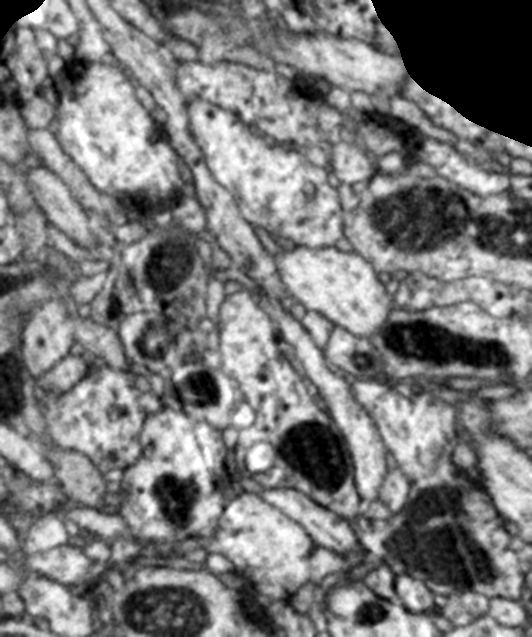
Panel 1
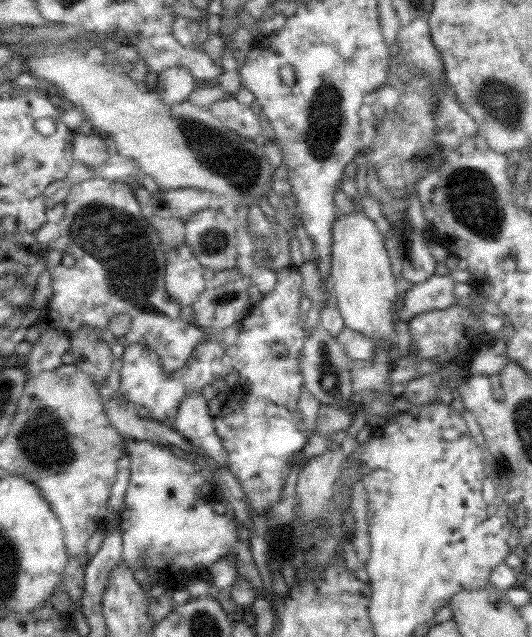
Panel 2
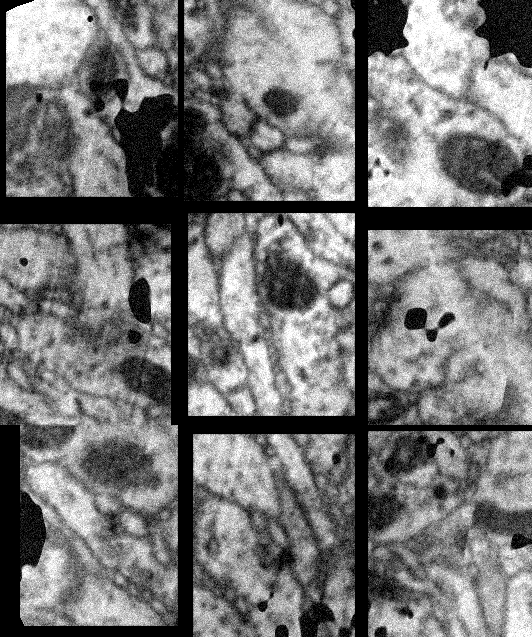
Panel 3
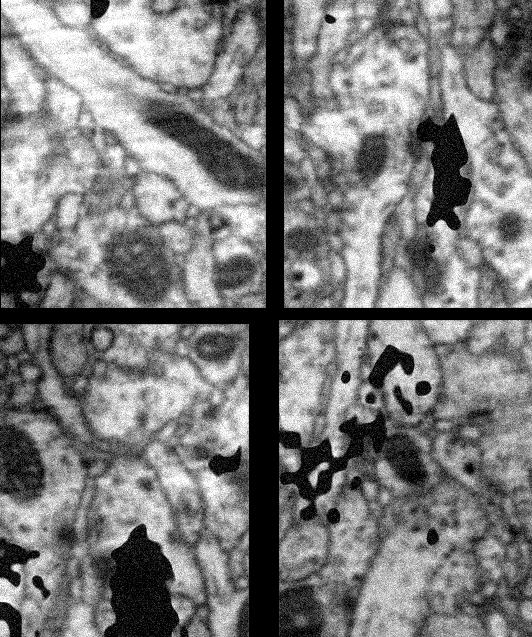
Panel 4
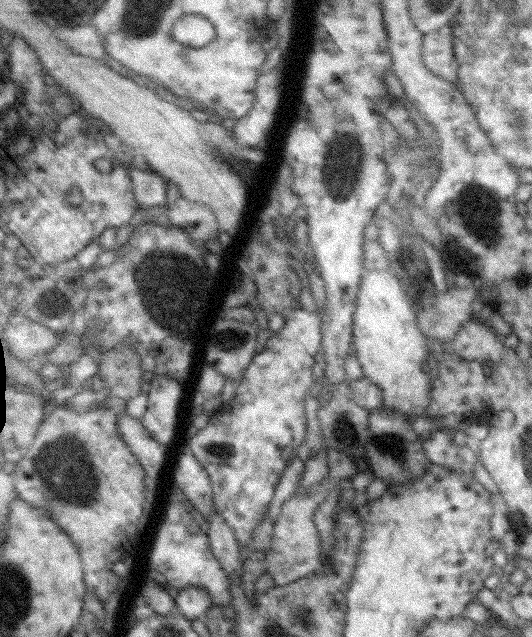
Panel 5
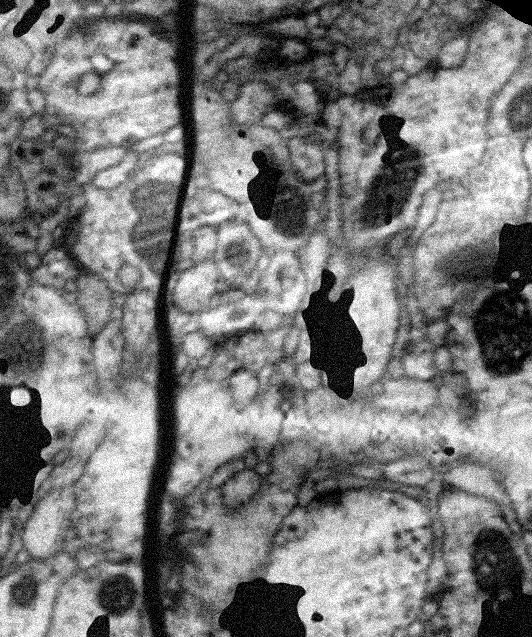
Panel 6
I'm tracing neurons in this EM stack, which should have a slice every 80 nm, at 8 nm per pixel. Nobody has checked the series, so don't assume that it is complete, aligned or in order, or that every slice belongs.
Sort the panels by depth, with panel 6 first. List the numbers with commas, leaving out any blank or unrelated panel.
6, 2, 5, 4, 3, 1

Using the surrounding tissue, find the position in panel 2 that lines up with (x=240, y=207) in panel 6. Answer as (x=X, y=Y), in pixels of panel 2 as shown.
(x=194, y=193)

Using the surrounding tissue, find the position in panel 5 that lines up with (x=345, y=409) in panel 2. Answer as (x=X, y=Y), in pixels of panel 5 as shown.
(x=358, y=454)

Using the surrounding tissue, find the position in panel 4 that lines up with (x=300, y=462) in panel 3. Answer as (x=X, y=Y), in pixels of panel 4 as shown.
(x=344, y=335)

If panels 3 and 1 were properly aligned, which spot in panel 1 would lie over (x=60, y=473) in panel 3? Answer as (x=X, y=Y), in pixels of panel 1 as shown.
(x=474, y=191)

